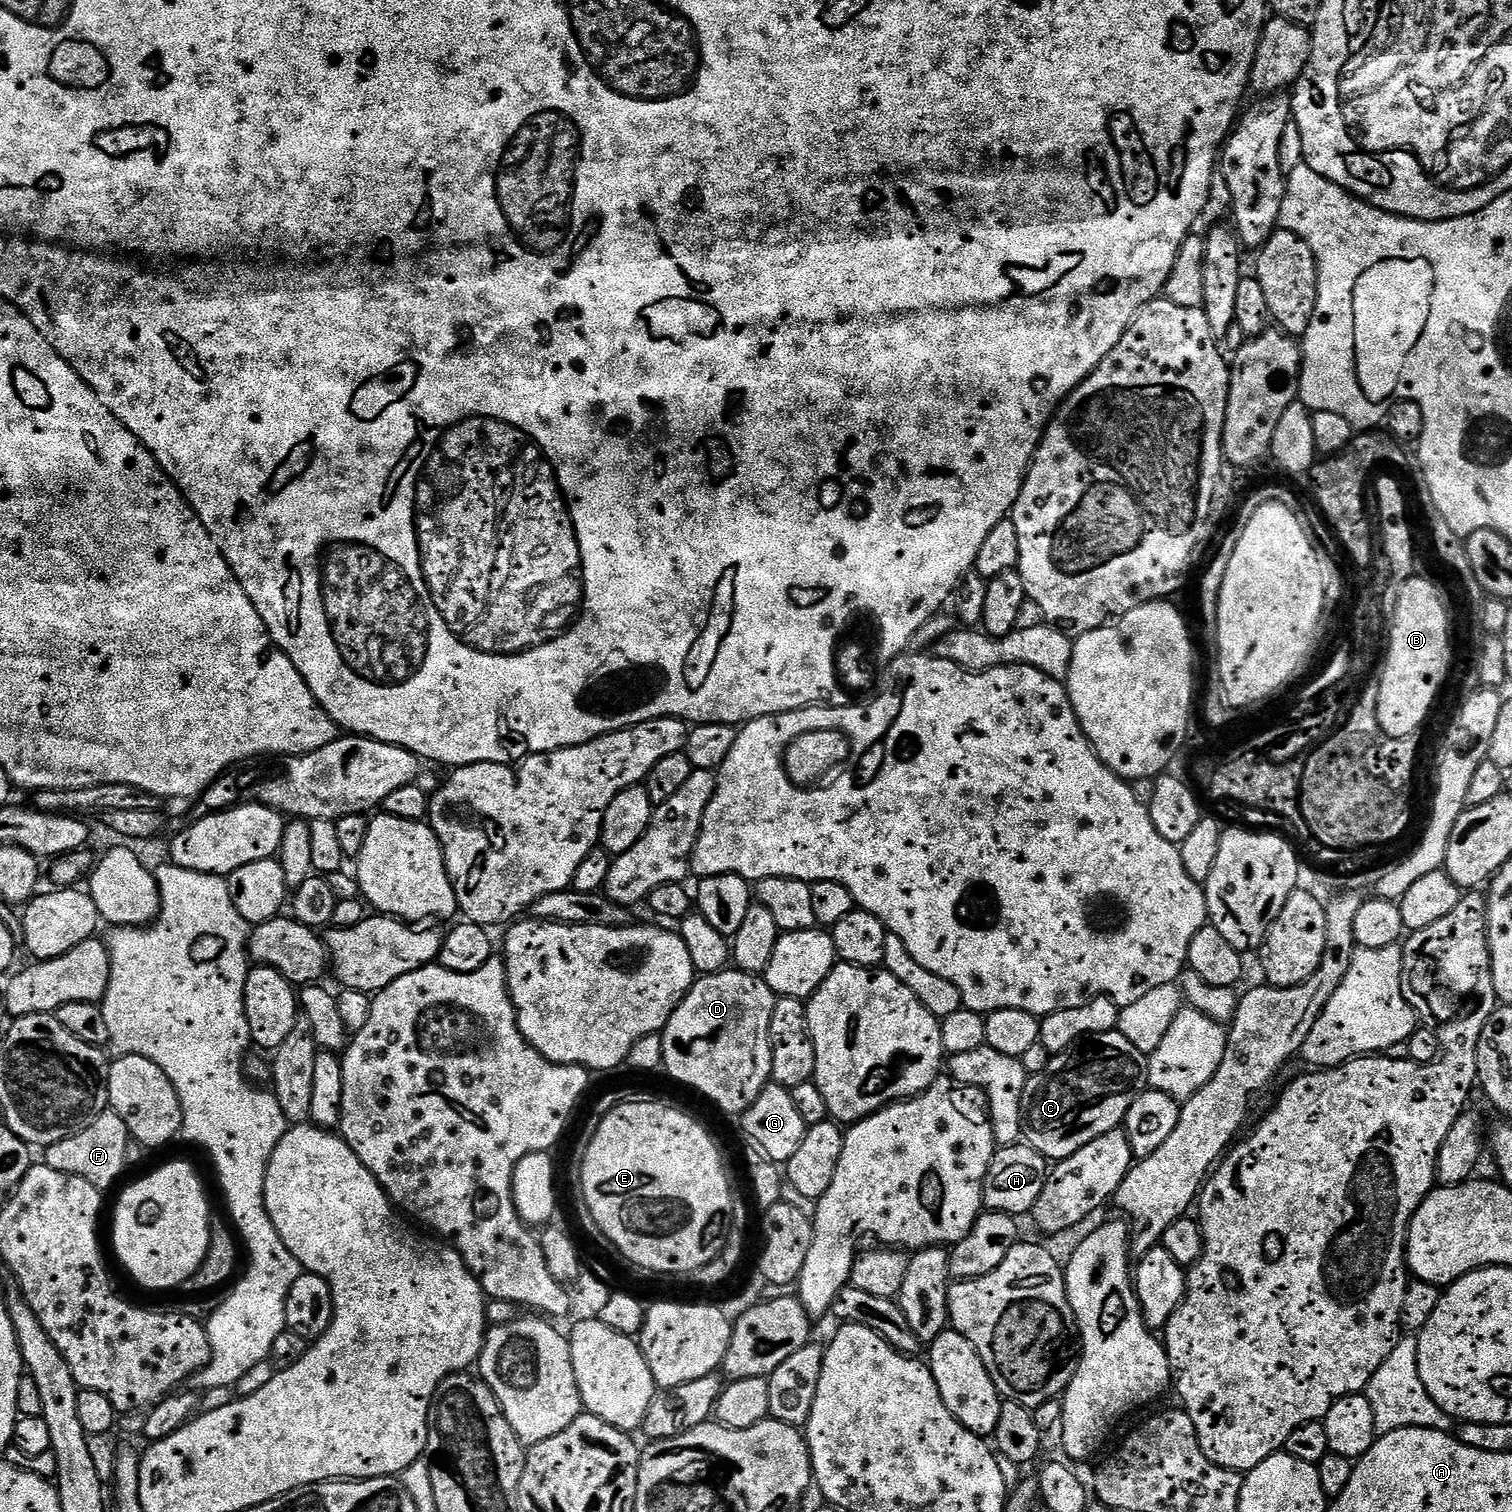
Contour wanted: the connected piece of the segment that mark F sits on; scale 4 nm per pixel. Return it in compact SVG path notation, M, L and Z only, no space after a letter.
M104 1110L104 1113L98 1116L89 1119L73 1136L62 1138L62 1142L47 1145L43 1149L42 1163L50 1166L50 1170L62 1170L62 1174L86 1178L90 1186L107 1190L123 1174L124 1167L128 1164L130 1137L126 1122L122 1122L116 1112Z

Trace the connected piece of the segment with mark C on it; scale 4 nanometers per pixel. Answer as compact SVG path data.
M1118 1030L1111 1032L1103 1032L1097 1036L1087 1037L1067 1048L1064 1052L1055 1053L1049 1059L1048 1064L1036 1076L1028 1076L1024 1081L1024 1089L1022 1090L1022 1106L1020 1107L1020 1126L1022 1129L1023 1139L1028 1145L1039 1152L1045 1160L1049 1162L1063 1162L1066 1158L1070 1158L1074 1154L1078 1154L1078 1150L1082 1150L1082 1146L1086 1146L1090 1142L1094 1142L1094 1138L1102 1138L1102 1134L1110 1134L1117 1131L1123 1125L1126 1114L1130 1110L1130 1106L1134 1106L1134 1102L1149 1087L1148 1085L1148 1059L1145 1053L1138 1050L1138 1046L1134 1046L1134 1042L1130 1042Z

